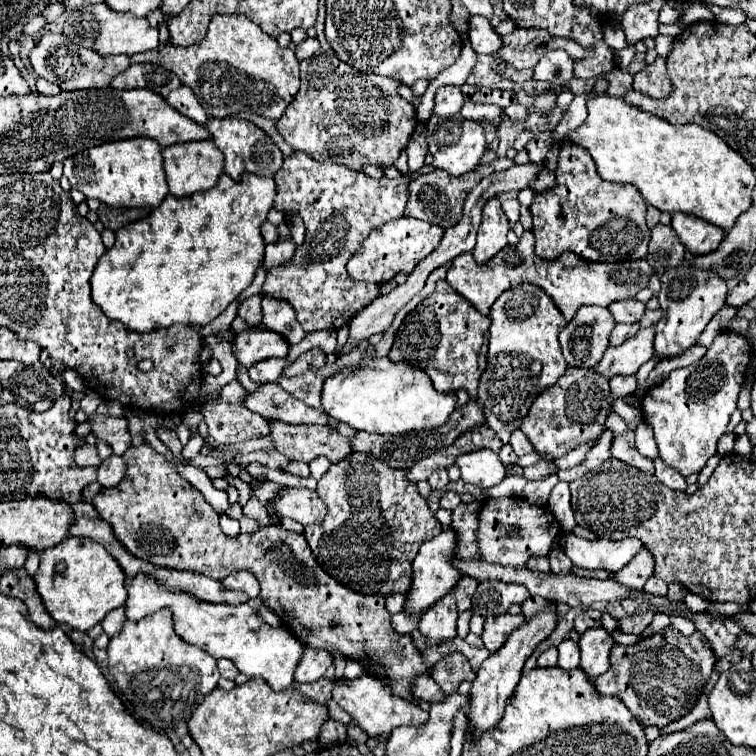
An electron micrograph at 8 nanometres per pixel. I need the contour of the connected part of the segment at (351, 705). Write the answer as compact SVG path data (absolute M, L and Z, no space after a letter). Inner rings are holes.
M363 675L359 679L353 679L353 681L347 681L345 685L337 685L333 689L333 701L345 711L351 715L353 723L357 727L361 727L369 737L375 737L379 739L381 743L385 743L391 735L391 731L395 727L401 727L401 725L423 725L427 719L429 719L429 713L419 709L417 705L409 703L409 701L403 701L395 695L391 695L391 691L387 687L383 687L383 683L379 679L375 679L373 675Z

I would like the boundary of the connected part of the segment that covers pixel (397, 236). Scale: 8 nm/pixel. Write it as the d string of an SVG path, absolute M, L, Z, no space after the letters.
M401 217L395 221L389 221L381 227L377 227L361 245L361 249L349 259L347 271L357 281L371 281L371 283L385 283L395 277L397 271L413 271L415 263L419 263L423 257L427 257L441 241L443 229L437 225L429 225L427 221L413 219L413 217Z

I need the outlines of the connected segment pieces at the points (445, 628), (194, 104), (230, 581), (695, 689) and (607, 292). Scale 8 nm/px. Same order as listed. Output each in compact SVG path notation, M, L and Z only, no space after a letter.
M447 593L443 599L433 603L421 617L419 631L427 635L431 641L451 639L455 637L455 623L457 623L457 603L455 595Z
M181 85L179 89L173 89L167 97L169 105L175 107L179 113L183 113L185 117L193 119L195 123L205 123L207 115L205 115L205 109L201 107L201 103L197 101L197 97L193 95L193 91L189 91L189 87Z
M237 571L237 575L229 575L223 581L225 589L235 589L235 591L243 591L249 597L257 597L259 595L259 583L257 579L253 579L253 575L249 575L249 571Z
M667 627L657 635L639 639L635 645L613 647L611 669L595 679L595 687L601 695L619 695L645 727L657 725L661 729L691 711L709 681L715 661L717 657L703 633L695 631L685 637Z
M525 231L523 237L515 247L501 249L493 259L487 263L477 263L471 253L459 255L453 259L453 265L447 273L449 285L461 293L479 313L489 315L493 301L507 289L519 283L533 283L541 287L557 305L561 315L571 321L575 311L581 305L601 305L607 307L613 301L635 297L639 289L647 285L651 275L651 267L645 259L641 261L623 261L623 263L599 263L599 261L585 261L579 259L571 251L563 251L557 259L543 259L533 251L533 233Z

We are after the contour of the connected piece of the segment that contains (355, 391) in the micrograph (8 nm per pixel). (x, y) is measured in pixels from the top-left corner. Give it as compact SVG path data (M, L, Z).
M387 357L371 359L363 367L331 375L323 387L323 407L329 417L367 433L405 435L435 429L449 421L455 405L455 393L439 393L423 371L407 363L393 363Z

